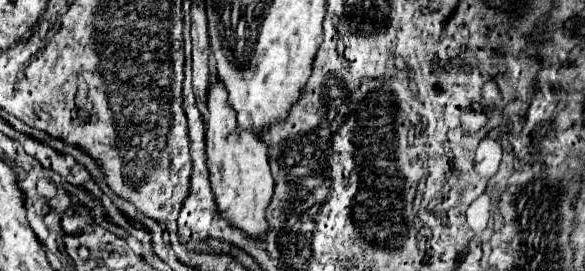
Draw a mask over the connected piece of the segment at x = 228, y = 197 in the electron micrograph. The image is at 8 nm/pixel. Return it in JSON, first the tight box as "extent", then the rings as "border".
{"extent":[206,82,274,240],"border":[[[216,82],[208,90],[208,122],[206,122],[206,156],[210,184],[216,200],[218,214],[234,228],[246,232],[256,240],[264,240],[268,232],[266,208],[274,196],[274,182],[266,158],[266,144],[254,132],[236,134],[234,110],[228,108],[228,94],[222,82]]]}

